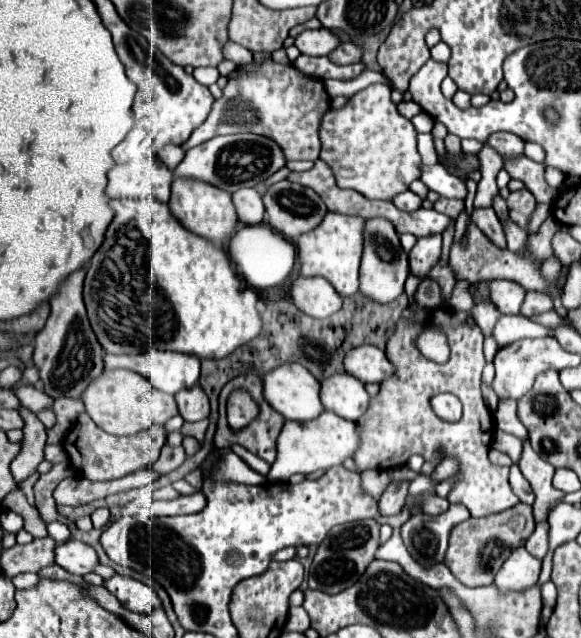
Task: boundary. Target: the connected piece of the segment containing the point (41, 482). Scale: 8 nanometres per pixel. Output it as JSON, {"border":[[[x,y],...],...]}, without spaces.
{"border":[[[68,461],[58,463],[46,475],[40,475],[40,479],[34,485],[34,495],[36,495],[36,509],[40,511],[40,515],[46,523],[58,519],[58,521],[66,523],[68,527],[72,527],[72,521],[68,521],[56,513],[56,501],[54,501],[54,489],[58,487],[58,483],[62,479],[66,479],[66,465],[70,465],[70,463]]]}

